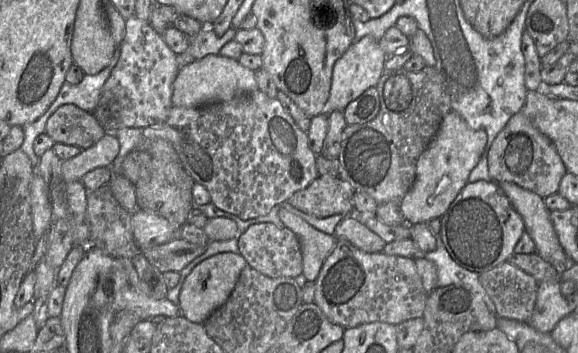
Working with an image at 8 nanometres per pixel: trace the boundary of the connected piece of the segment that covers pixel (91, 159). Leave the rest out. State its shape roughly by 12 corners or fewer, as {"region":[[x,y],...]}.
{"region":[[107,132],[97,143],[62,162],[68,181],[110,167],[119,141]]}

